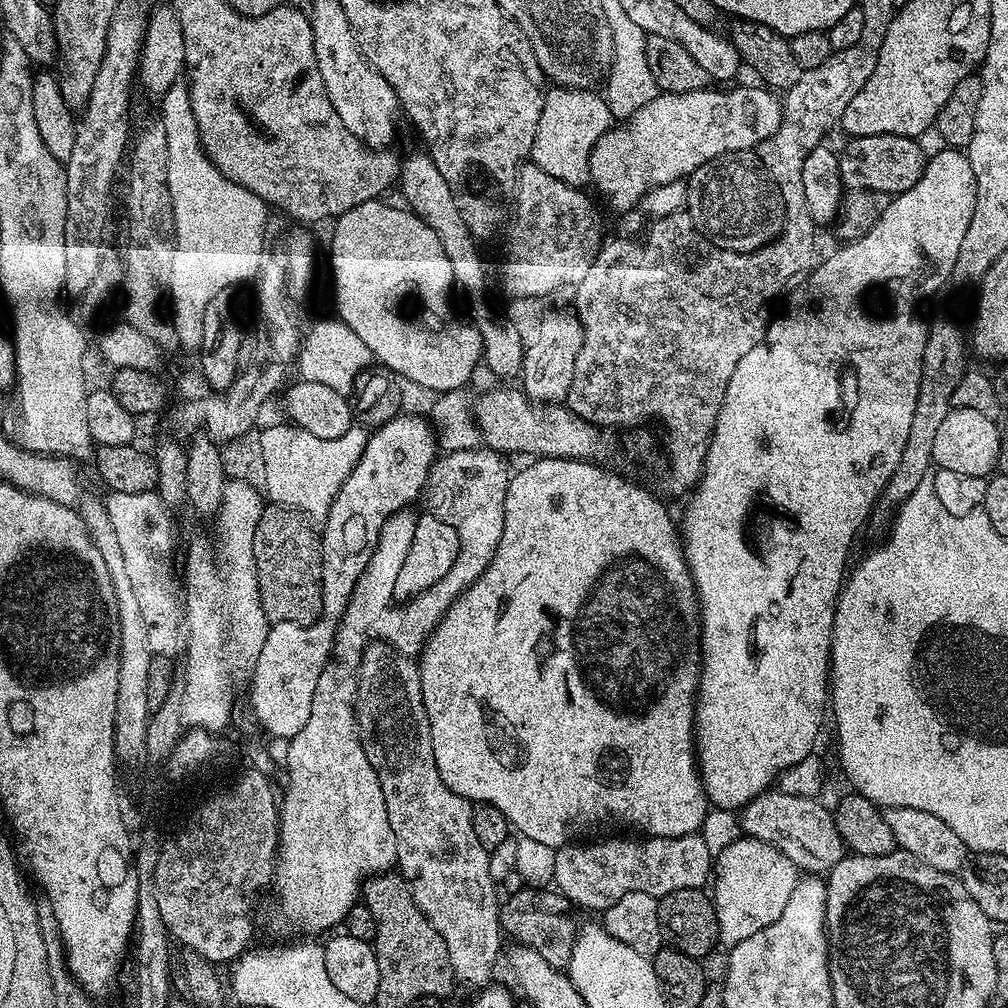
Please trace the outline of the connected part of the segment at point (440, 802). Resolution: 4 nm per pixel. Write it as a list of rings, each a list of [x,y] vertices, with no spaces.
[[[372,642],[365,648],[360,663],[360,674],[356,681],[356,728],[360,731],[360,741],[362,750],[366,750],[366,758],[370,758],[370,766],[378,774],[378,782],[382,786],[382,798],[386,798],[386,814],[390,818],[390,830],[394,830],[396,839],[396,864],[401,876],[406,883],[412,887],[412,897],[414,902],[426,914],[428,921],[442,934],[442,942],[446,942],[446,950],[450,954],[450,966],[452,975],[457,981],[460,980],[470,987],[480,990],[493,979],[492,971],[496,968],[496,959],[501,959],[502,948],[500,952],[500,936],[502,937],[502,904],[498,899],[496,901],[496,889],[498,884],[492,880],[489,871],[489,849],[478,842],[478,837],[474,835],[474,822],[472,821],[472,804],[463,800],[446,782],[442,782],[442,774],[438,774],[438,762],[434,762],[434,746],[432,745],[432,735],[430,734],[430,718],[426,714],[426,706],[422,702],[422,682],[420,681],[420,669],[417,661],[411,656],[405,656],[399,648],[392,647],[387,642]]]

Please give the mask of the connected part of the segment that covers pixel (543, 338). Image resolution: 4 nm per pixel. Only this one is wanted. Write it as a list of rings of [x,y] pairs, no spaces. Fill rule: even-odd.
[[[548,312],[544,321],[530,336],[524,349],[524,365],[518,377],[522,391],[538,404],[558,404],[567,401],[574,382],[574,366],[578,363],[578,350],[582,350],[584,328],[580,317],[568,312]],[[524,383],[524,384],[523,384]]]

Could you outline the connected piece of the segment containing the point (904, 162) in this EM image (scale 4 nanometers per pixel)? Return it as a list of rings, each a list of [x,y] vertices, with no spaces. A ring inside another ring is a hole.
[[[870,134],[854,136],[847,141],[844,149],[839,149],[840,181],[845,189],[878,190],[895,194],[910,190],[918,178],[922,178],[926,155],[919,139],[894,134]]]

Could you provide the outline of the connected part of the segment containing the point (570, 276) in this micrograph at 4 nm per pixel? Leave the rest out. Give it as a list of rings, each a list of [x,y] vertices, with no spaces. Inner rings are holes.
[[[531,162],[521,167],[515,188],[516,212],[514,208],[507,229],[508,241],[504,244],[504,261],[500,264],[500,280],[505,290],[520,300],[532,300],[535,296],[548,296],[567,284],[580,284],[602,243],[600,224],[591,202],[580,188],[550,178],[546,170]]]

